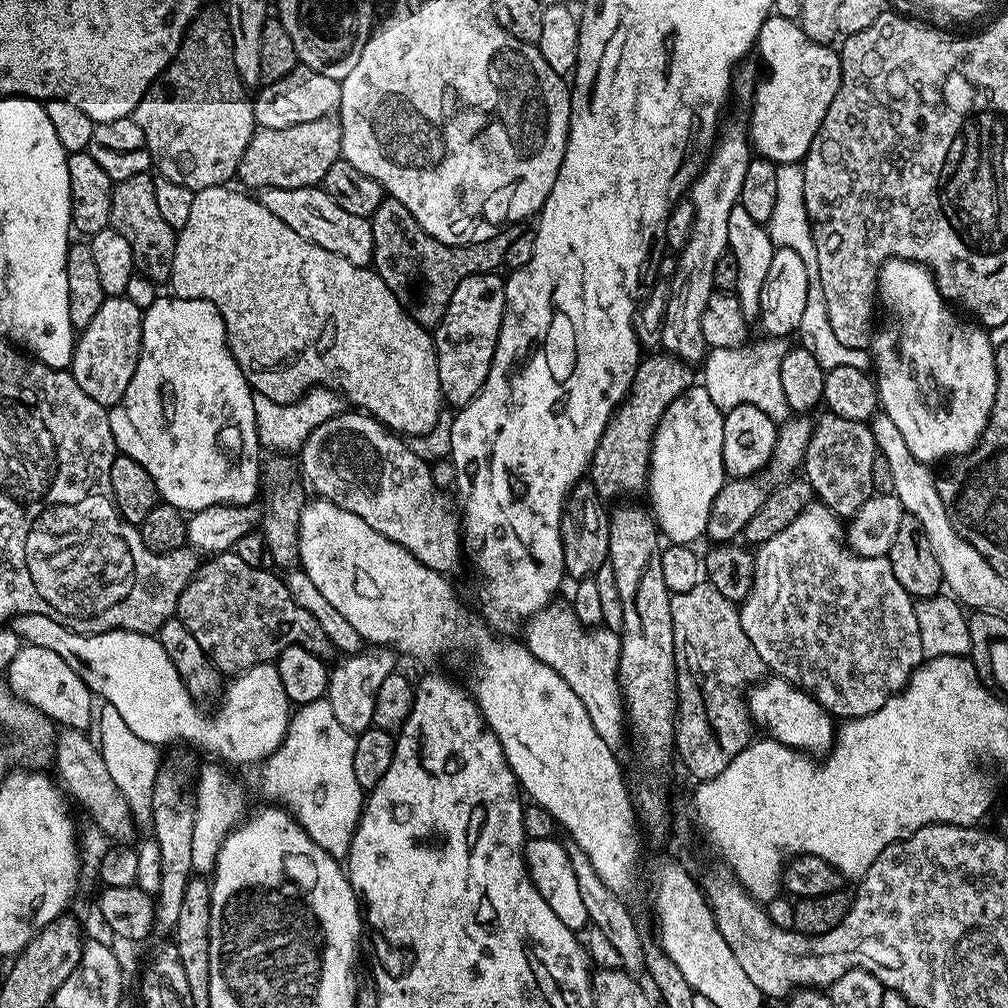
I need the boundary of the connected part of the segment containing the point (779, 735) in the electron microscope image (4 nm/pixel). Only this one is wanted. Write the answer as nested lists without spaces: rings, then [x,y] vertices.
[[[761,680],[747,693],[746,703],[749,717],[757,729],[765,728],[768,731],[765,733],[771,739],[778,741],[779,744],[785,744],[787,748],[795,748],[801,754],[827,753],[835,741],[838,728],[832,713],[788,680]]]

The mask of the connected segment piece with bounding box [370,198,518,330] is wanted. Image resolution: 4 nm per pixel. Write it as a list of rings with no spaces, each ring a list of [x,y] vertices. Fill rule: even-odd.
[[[385,198],[381,202],[378,210],[374,210],[370,221],[373,228],[371,267],[382,278],[382,282],[390,286],[390,290],[398,298],[400,305],[408,311],[408,316],[429,330],[435,329],[440,319],[446,314],[446,306],[450,306],[450,298],[454,298],[454,290],[458,290],[458,282],[474,274],[497,271],[503,265],[504,255],[510,247],[510,242],[514,242],[514,238],[518,235],[515,227],[508,226],[497,231],[500,233],[490,237],[489,240],[481,238],[474,244],[443,244],[430,234],[426,234],[422,226],[418,226],[414,214],[410,214],[410,210],[402,206],[402,202],[391,198]]]

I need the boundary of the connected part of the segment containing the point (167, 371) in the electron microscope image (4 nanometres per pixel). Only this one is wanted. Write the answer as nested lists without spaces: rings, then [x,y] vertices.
[[[157,295],[154,303],[143,309],[138,366],[134,370],[134,378],[130,378],[124,387],[122,398],[111,405],[108,414],[114,442],[123,455],[146,466],[146,474],[154,478],[161,501],[185,514],[205,510],[210,503],[210,497],[204,493],[203,482],[188,477],[188,460],[196,468],[216,468],[225,464],[232,472],[248,472],[244,480],[237,482],[236,489],[224,498],[229,504],[251,505],[255,501],[256,487],[259,489],[262,484],[261,477],[257,475],[262,468],[262,447],[255,426],[254,389],[228,348],[226,326],[218,306],[209,300],[167,295]]]

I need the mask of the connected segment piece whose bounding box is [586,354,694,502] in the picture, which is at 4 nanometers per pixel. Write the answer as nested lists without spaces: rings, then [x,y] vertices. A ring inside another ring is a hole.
[[[648,354],[641,359],[632,389],[608,419],[606,430],[592,455],[592,463],[588,466],[587,479],[592,481],[601,501],[609,502],[615,496],[645,491],[656,427],[662,422],[662,414],[666,414],[670,402],[693,387],[693,369],[683,360],[667,354],[654,355],[658,354]]]

